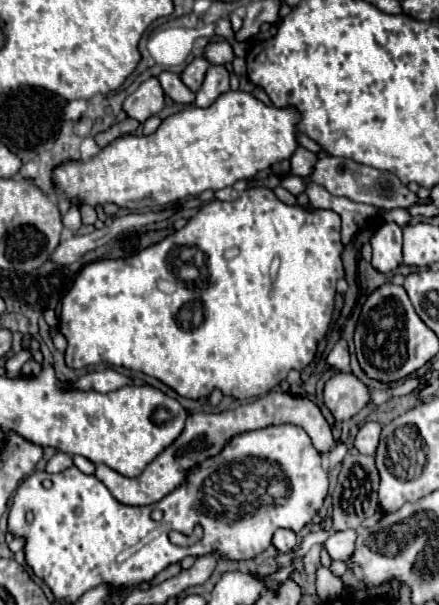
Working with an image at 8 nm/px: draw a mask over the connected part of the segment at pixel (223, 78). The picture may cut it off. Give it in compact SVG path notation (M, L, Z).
M211 65L207 69L207 75L203 79L201 89L195 95L195 105L197 107L209 107L217 101L219 95L229 91L229 71L223 65Z

